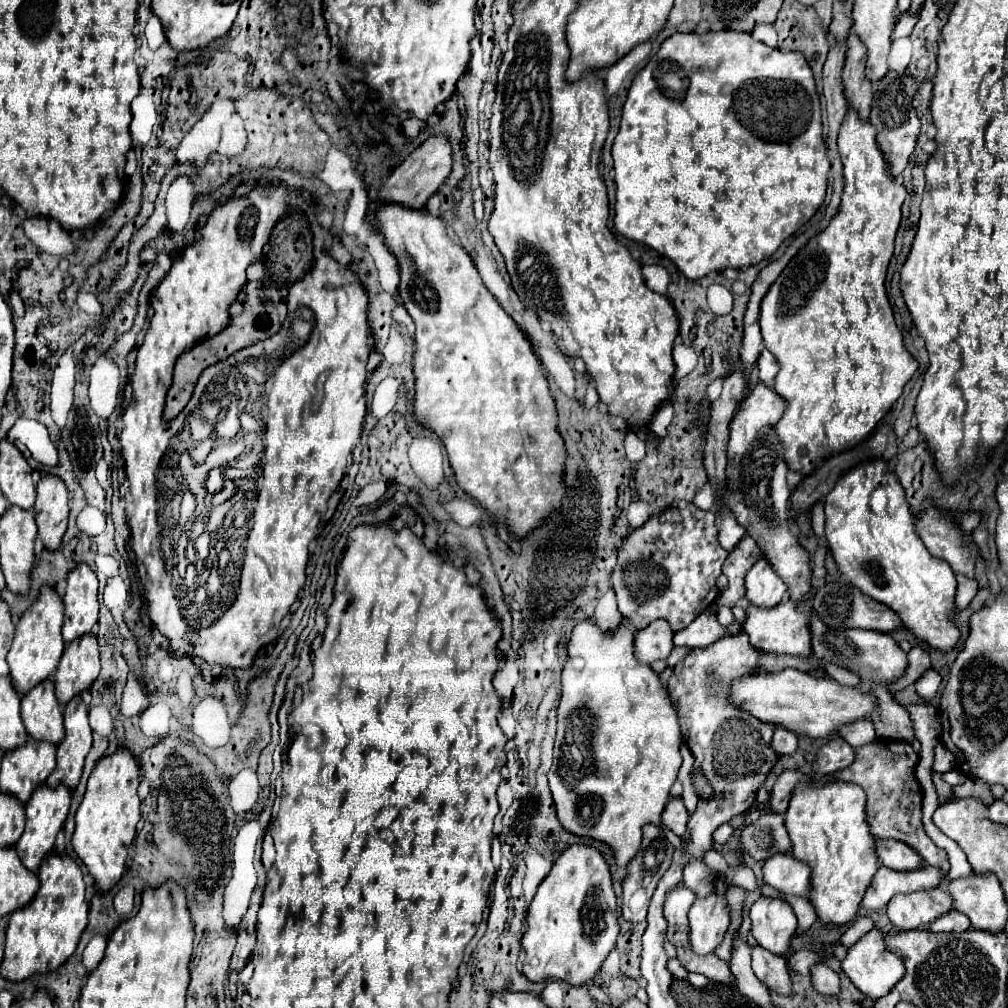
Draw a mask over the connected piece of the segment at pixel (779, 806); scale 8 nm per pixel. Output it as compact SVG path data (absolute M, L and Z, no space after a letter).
M784 771L774 787L772 787L772 795L770 795L770 809L774 813L784 813L788 809L788 801L790 801L790 793L792 793L792 787L798 783L798 781L804 781L806 777L800 773L800 771Z

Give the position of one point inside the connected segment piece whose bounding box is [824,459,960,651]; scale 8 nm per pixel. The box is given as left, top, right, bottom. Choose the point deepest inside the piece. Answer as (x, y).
(870, 529)

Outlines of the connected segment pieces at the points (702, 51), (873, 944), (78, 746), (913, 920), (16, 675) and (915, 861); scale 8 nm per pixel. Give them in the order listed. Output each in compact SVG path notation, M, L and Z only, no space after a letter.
M718 31L718 33L672 33L660 45L658 53L634 77L628 99L622 109L622 121L612 145L612 159L616 171L616 205L614 227L628 239L640 241L660 255L668 257L688 279L702 279L710 271L724 271L728 267L740 269L756 265L770 257L784 239L798 231L818 211L828 187L828 155L822 139L820 99L816 93L812 71L800 51L780 51L756 41L750 33Z
M870 929L856 945L850 947L846 959L842 961L842 971L852 979L852 983L868 997L880 999L884 997L904 975L904 963L898 955L892 955L886 949L884 943L884 933L880 929Z
M80 695L72 697L64 705L64 729L66 735L58 745L56 769L46 779L48 785L56 787L58 783L74 789L80 781L84 759L92 747L92 729L88 725L88 707Z
M942 887L894 895L888 917L896 929L918 929L952 909L952 897Z
M44 585L36 597L36 601L22 613L16 625L16 637L12 641L12 649L8 653L10 677L18 693L26 693L32 685L44 681L46 677L56 673L60 655L64 651L64 637L62 637L62 623L64 623L64 603L58 591L52 585Z
M876 839L876 845L878 845L876 853L880 861L890 869L916 871L924 867L924 859L920 859L920 855L906 843L900 843L896 839Z

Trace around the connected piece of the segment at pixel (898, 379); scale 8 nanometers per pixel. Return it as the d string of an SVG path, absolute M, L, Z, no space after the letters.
M848 103L838 133L838 151L844 165L844 189L838 213L792 257L760 305L764 343L780 361L774 389L788 403L786 413L776 425L776 433L786 447L784 459L788 467L802 475L814 469L820 455L838 453L870 435L918 369L918 363L902 345L902 333L894 323L884 289L906 187L890 173L888 159L876 143L876 127L870 121L862 121Z

